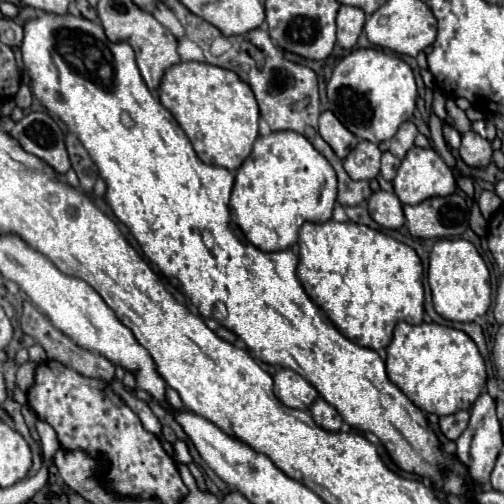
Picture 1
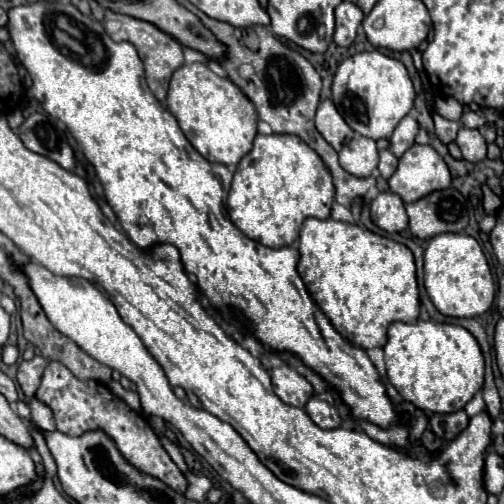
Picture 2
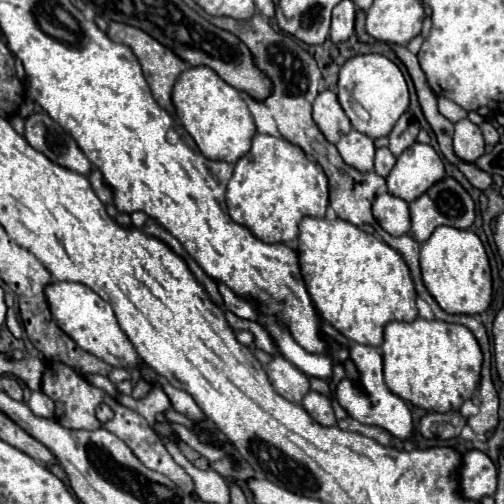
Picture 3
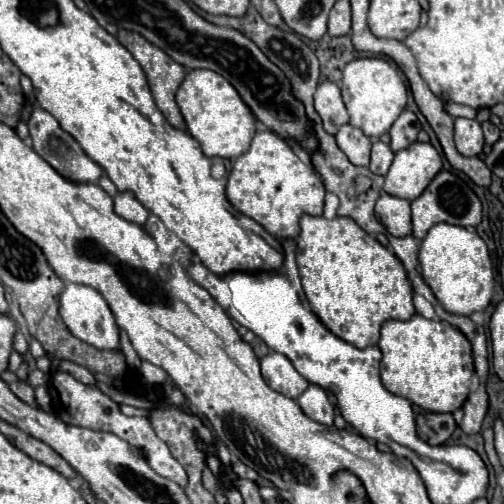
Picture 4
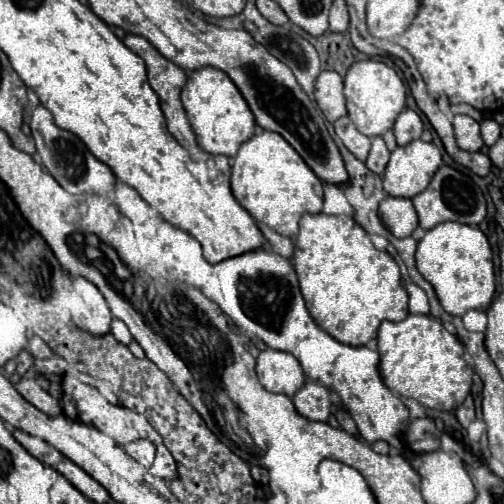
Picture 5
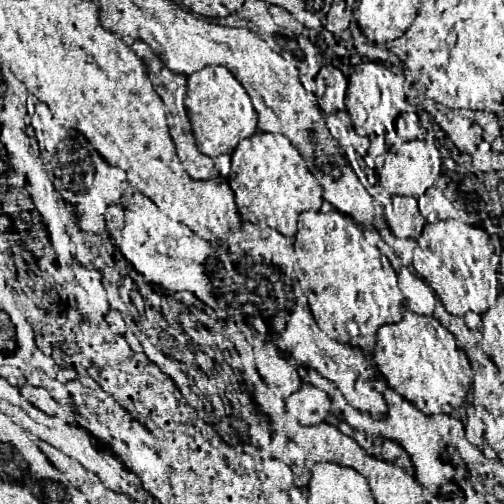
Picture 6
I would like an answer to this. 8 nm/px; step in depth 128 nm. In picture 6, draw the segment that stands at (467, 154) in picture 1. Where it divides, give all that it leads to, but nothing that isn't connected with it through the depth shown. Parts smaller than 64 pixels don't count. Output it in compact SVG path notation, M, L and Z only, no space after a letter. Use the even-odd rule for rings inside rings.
M456 116L448 124L448 136L462 154L472 154L482 142L482 128L470 118Z

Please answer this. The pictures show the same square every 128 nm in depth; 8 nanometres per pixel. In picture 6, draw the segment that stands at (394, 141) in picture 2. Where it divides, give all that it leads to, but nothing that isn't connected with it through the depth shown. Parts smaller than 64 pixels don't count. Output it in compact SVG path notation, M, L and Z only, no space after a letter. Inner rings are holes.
M402 112L396 120L396 132L398 132L398 140L404 142L404 140L416 140L416 138L422 138L422 126L420 126L420 120L418 120L418 114L416 112Z

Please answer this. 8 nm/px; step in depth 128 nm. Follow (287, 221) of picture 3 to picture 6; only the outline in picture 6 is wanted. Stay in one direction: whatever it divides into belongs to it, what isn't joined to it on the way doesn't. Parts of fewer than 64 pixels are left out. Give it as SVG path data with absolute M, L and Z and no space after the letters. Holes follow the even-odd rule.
M256 130L252 136L244 138L232 154L230 182L240 204L254 214L260 224L276 228L276 232L284 236L294 236L298 232L300 214L320 210L324 200L320 182L302 162L296 146L280 132Z

